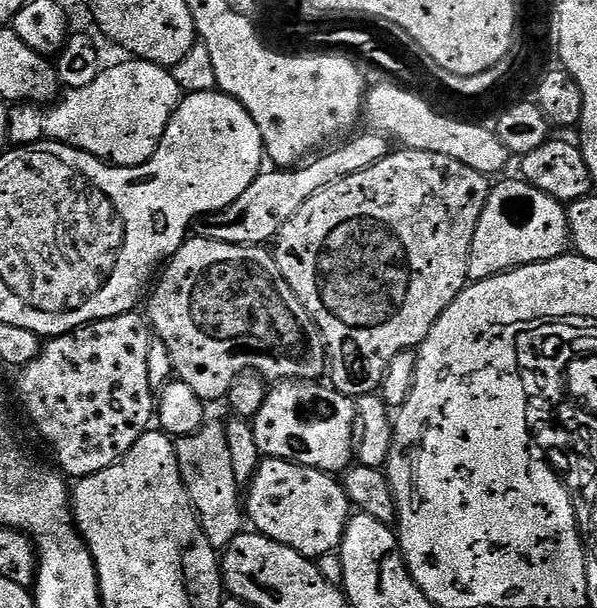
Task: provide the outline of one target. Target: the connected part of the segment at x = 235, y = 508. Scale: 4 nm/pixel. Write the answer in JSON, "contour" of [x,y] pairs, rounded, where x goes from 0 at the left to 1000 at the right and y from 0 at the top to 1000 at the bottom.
{"contour":[[[345,694],[325,714],[300,719],[295,745],[302,785],[352,898],[363,905],[382,901],[410,867],[412,849],[405,840],[405,803],[395,798],[395,763],[389,758],[392,737],[380,727],[377,699]]]}

